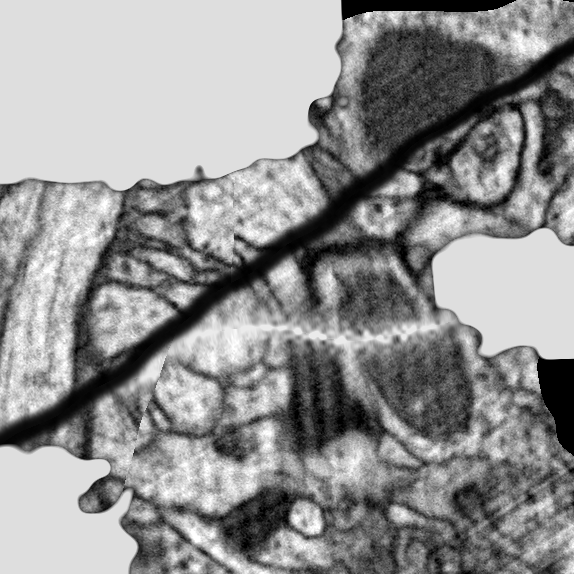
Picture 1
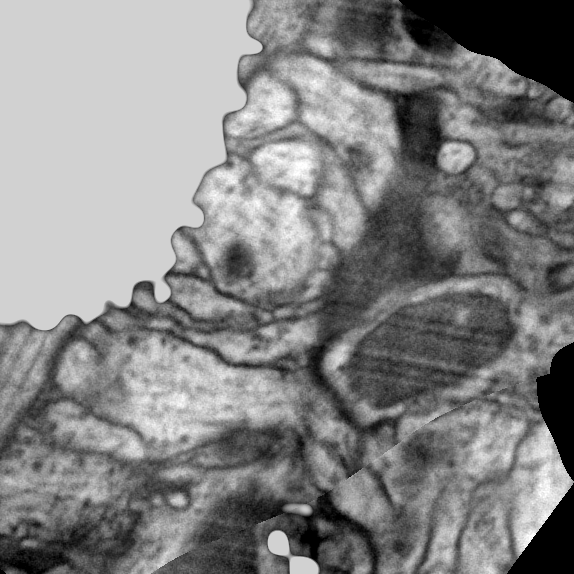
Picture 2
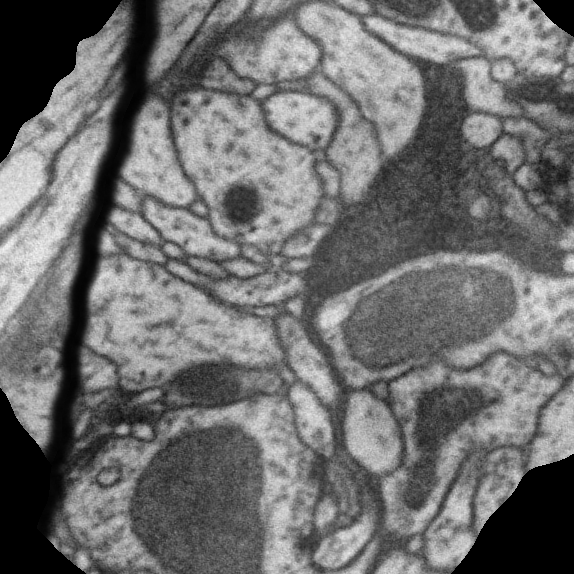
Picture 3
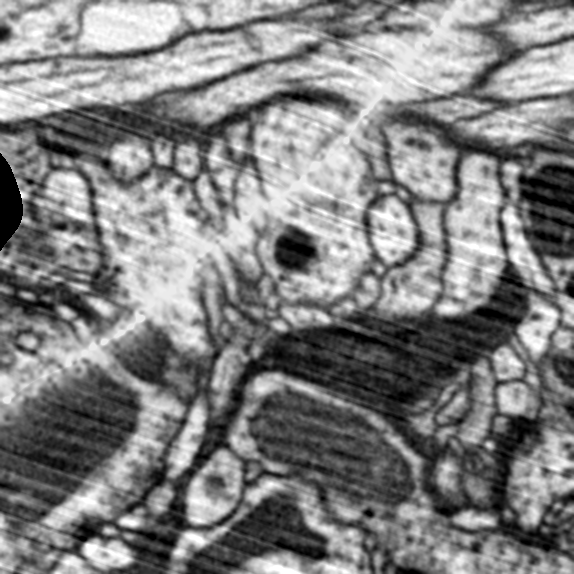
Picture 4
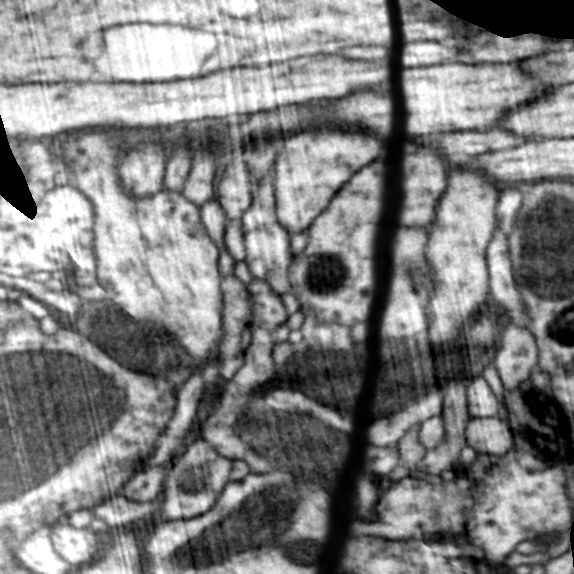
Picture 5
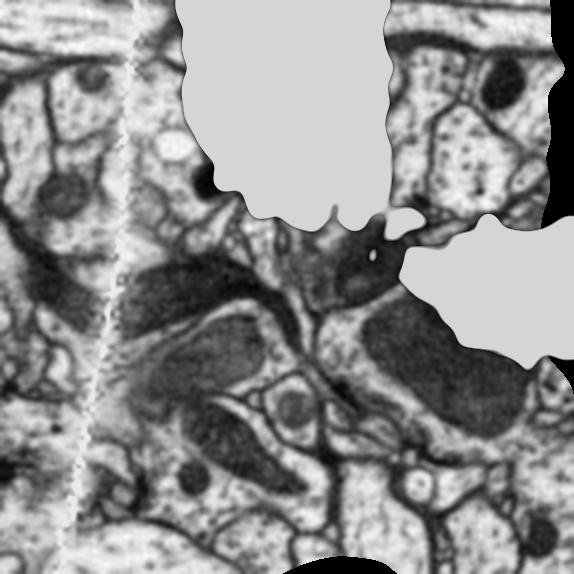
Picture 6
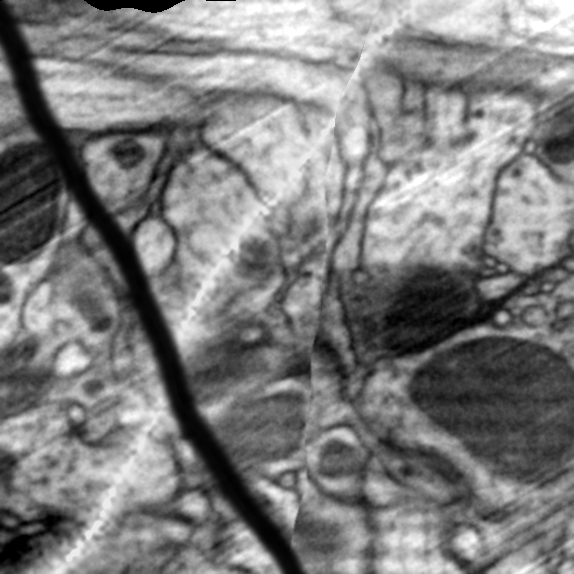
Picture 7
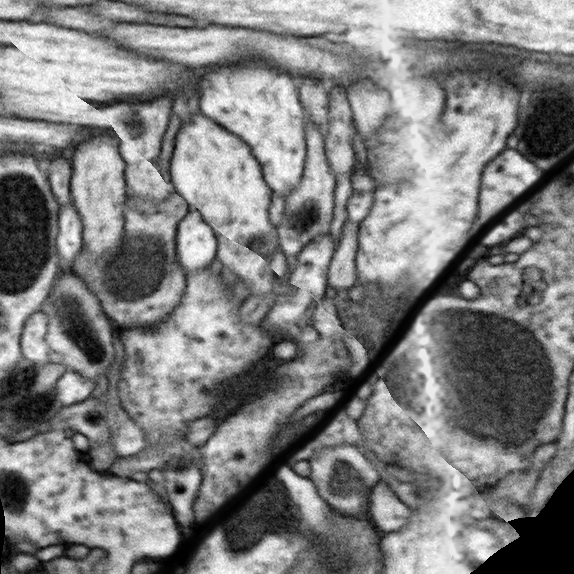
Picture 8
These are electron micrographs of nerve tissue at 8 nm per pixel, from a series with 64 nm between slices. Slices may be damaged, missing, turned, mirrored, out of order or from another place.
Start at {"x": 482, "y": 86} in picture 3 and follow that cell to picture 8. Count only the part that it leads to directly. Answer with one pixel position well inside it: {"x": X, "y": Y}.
{"x": 33, "y": 346}

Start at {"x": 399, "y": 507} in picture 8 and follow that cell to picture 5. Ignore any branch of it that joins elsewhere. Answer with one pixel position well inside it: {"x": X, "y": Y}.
{"x": 115, "y": 513}

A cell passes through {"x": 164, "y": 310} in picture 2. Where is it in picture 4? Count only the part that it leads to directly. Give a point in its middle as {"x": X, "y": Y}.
{"x": 218, "y": 165}

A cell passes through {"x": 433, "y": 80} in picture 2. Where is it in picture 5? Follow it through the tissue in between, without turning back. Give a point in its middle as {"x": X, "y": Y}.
{"x": 503, "y": 290}

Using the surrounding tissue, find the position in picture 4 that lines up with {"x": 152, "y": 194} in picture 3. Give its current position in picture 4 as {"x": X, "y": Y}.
{"x": 258, "y": 175}

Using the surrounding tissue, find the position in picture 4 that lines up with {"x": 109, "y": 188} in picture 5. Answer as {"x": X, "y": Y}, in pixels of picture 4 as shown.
{"x": 102, "y": 165}

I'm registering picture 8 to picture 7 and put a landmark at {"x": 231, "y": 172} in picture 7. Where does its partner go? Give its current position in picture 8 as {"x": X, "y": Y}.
{"x": 234, "y": 145}

